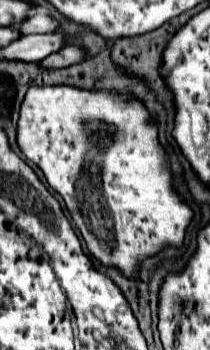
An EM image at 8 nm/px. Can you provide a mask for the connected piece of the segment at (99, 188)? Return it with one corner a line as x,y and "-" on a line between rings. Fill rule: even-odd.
32,85
26,91
26,97
20,105
20,119
18,119
18,131
16,131
16,143
20,147
20,151
24,153
26,159
30,159
32,163
36,163
40,167
40,171
44,173
48,185
52,189
56,189
56,193
64,199
66,209
70,211
70,217
76,225
76,229
82,233
88,251
106,267
116,267
124,277
128,279
136,279
140,273
140,265
144,259
154,257
156,253
160,253
166,247
180,247
184,241
184,233
188,229
188,225
194,219
194,211
190,209
190,205
176,193
176,189
172,187
172,169
168,165
168,153
166,149
160,145
158,141
158,125
152,121
152,113
146,109
144,101
140,101
134,95
120,95
108,89
80,89
80,87
72,87
72,85

